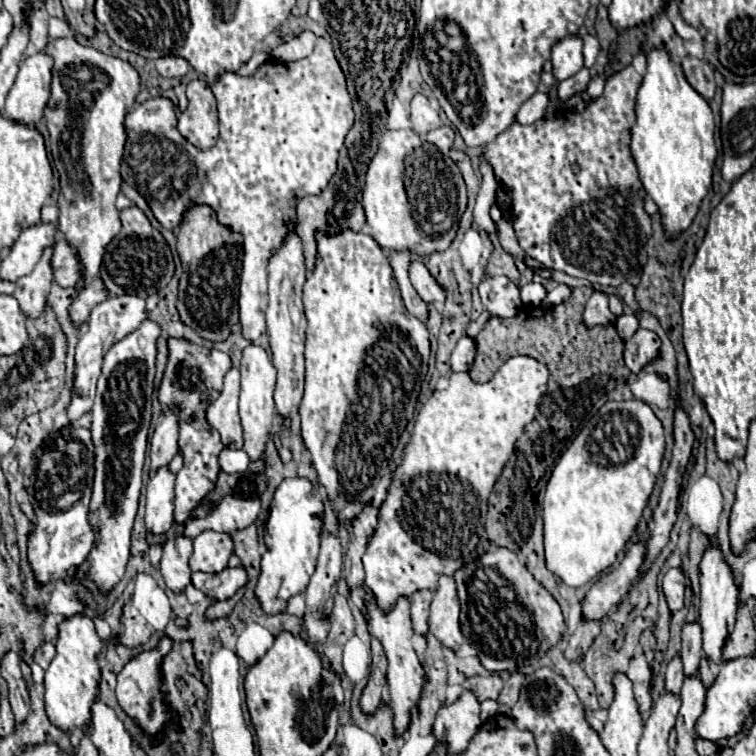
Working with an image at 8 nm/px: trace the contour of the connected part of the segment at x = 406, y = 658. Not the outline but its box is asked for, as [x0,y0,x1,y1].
[367,595,425,733]

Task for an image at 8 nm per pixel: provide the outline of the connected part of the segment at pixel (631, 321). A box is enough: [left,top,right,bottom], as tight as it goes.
[615,313,639,339]

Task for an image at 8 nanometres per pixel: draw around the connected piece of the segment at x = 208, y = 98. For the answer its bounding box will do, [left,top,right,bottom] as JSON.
[177,79,219,151]

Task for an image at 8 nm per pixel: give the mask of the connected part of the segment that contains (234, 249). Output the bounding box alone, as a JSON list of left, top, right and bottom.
[177,205,243,341]

